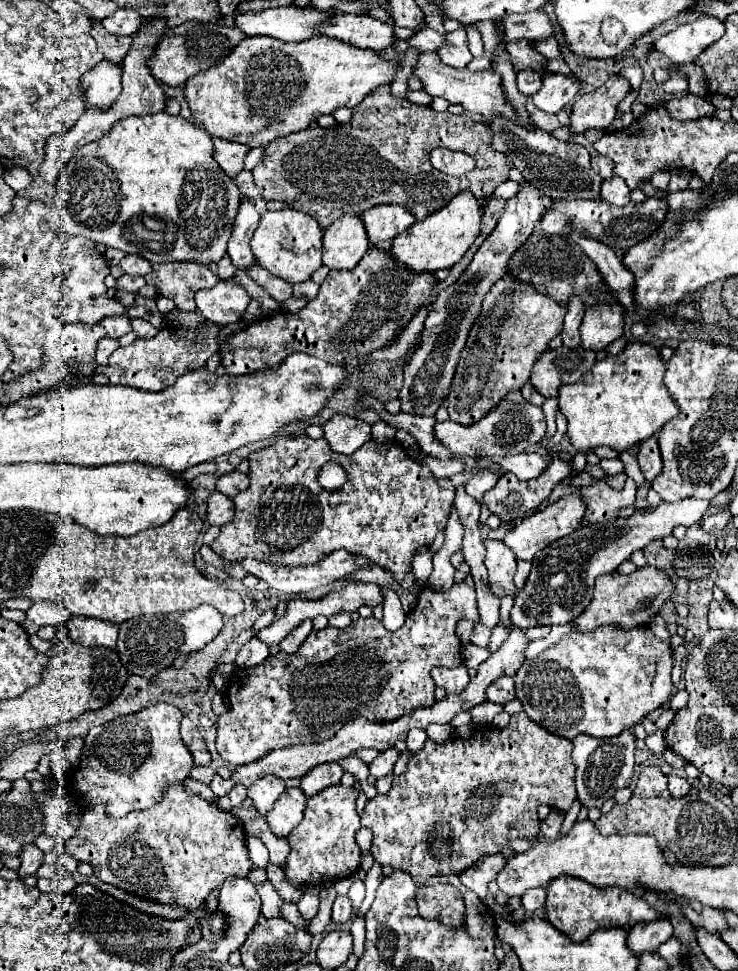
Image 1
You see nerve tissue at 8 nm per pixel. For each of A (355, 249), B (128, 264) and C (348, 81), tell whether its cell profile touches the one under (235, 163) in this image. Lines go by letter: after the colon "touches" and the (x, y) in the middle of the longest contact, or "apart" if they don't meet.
A: apart
B: apart
C: touches (233, 141)

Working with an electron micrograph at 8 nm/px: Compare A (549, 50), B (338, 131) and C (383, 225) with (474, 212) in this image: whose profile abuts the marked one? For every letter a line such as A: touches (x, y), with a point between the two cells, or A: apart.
A: apart
B: touches (450, 201)
C: touches (404, 231)

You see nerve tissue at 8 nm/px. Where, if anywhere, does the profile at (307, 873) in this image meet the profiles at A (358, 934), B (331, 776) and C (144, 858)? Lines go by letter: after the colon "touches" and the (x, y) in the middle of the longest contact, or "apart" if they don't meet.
A: apart
B: touches (323, 789)
C: touches (289, 853)

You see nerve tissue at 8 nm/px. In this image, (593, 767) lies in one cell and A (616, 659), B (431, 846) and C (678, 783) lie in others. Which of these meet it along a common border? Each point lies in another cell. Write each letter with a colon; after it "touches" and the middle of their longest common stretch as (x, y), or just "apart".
A: touches (601, 737)
B: touches (574, 770)
C: apart

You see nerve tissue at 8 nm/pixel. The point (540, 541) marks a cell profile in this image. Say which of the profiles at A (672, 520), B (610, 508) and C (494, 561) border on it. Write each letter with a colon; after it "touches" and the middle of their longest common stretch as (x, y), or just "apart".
A: touches (556, 540)
B: touches (569, 495)
C: touches (509, 548)

